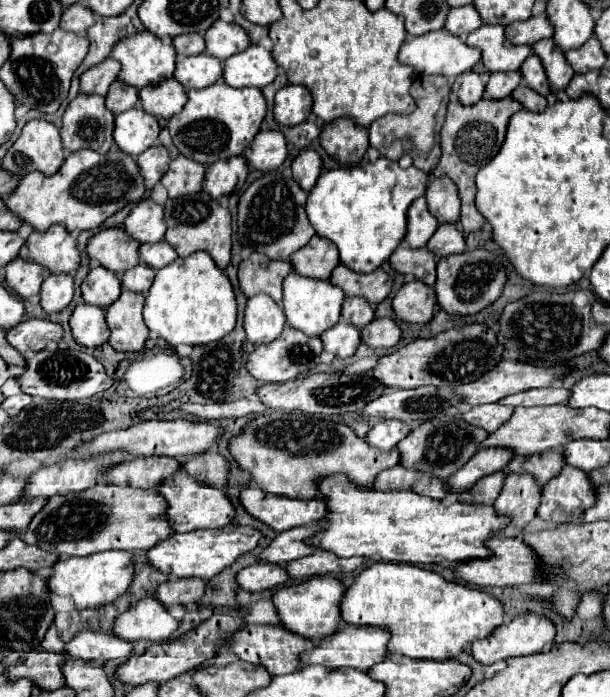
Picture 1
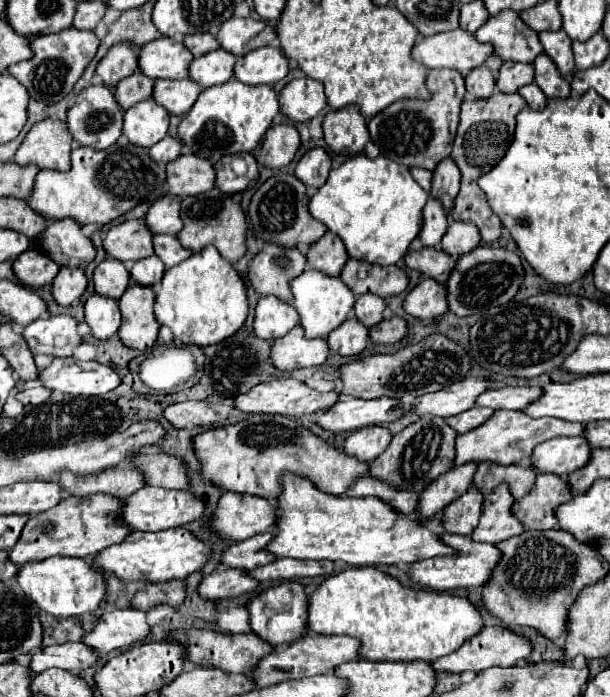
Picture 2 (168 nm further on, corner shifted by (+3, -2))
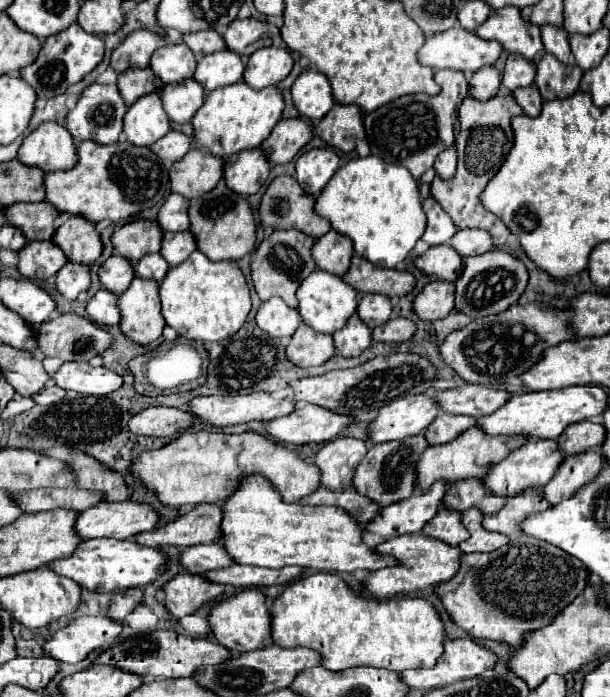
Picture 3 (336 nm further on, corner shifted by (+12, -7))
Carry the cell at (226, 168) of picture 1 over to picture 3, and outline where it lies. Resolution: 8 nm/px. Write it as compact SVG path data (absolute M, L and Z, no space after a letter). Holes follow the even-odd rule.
M262 149L230 155L224 165L224 181L240 195L256 193L270 175L270 161Z

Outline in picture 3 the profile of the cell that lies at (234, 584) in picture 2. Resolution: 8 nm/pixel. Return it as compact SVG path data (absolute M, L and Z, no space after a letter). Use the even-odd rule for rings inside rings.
M178 573L162 587L164 591L164 607L174 619L184 615L192 615L202 603L214 601L224 593L222 585L214 585L204 581L198 575Z

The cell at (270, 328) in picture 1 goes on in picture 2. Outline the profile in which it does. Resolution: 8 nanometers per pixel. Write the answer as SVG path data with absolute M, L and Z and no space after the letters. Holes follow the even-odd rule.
M261 296L255 308L253 332L261 340L275 340L297 326L297 312L291 304L279 302L273 296Z

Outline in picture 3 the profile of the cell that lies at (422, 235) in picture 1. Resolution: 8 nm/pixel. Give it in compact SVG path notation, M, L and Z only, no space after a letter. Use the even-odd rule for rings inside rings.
M432 197L424 199L422 205L424 205L424 213L428 217L428 225L426 225L426 231L422 235L422 241L426 241L428 245L448 243L458 231L458 227L450 219L450 215Z

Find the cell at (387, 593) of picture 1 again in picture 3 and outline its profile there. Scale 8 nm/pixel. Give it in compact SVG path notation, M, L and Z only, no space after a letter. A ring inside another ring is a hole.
M316 573L288 585L272 603L272 643L278 647L308 647L322 655L322 663L330 671L344 671L350 667L378 667L388 671L432 667L444 651L444 625L436 609L414 597L392 597L386 601L356 597L340 577L330 573Z

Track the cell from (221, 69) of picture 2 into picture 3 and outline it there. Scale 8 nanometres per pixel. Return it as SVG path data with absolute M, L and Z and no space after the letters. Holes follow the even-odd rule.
M226 49L226 51L204 55L196 67L194 79L202 87L206 87L206 91L212 91L242 81L244 69L246 69L244 59L238 53Z

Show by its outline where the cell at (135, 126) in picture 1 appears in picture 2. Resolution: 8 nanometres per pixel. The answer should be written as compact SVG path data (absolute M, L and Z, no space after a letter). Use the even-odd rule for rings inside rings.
M151 98L131 106L123 118L123 136L133 146L153 146L157 140L165 138L169 126L169 114L155 106Z

